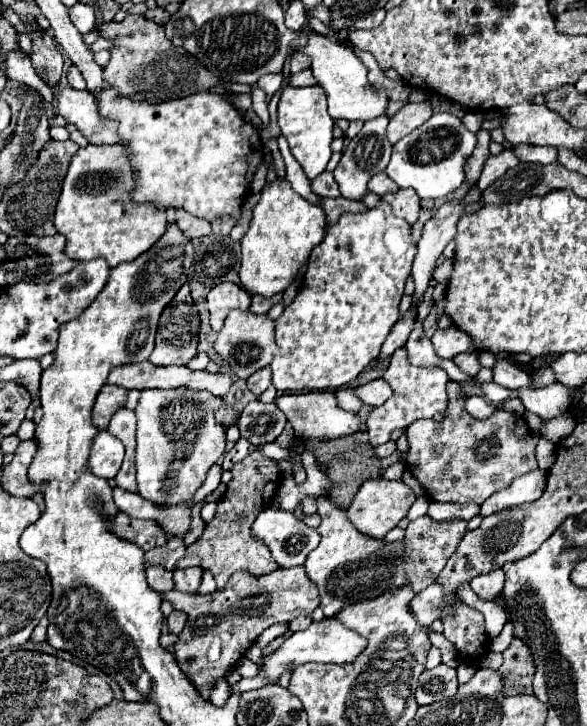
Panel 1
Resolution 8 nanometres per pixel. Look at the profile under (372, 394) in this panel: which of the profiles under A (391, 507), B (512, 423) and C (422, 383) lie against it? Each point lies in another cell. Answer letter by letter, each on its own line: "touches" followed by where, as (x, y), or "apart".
A: apart
B: apart
C: touches (390, 395)

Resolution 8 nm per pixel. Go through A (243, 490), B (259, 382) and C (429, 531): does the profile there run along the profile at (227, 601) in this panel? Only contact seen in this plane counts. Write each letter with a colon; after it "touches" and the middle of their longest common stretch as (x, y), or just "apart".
A: touches (249, 573)
B: apart
C: touches (314, 584)

